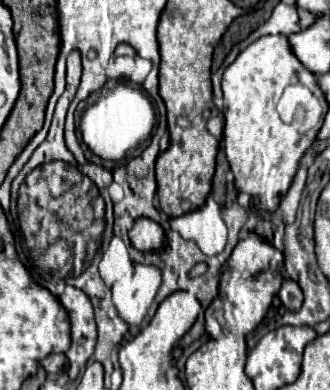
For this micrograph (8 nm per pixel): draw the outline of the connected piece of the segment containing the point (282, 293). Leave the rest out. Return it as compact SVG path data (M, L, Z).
M285 280L281 290L279 290L279 298L283 302L283 306L291 312L297 312L301 308L301 302L303 302L303 292L299 288L297 282L293 280Z

